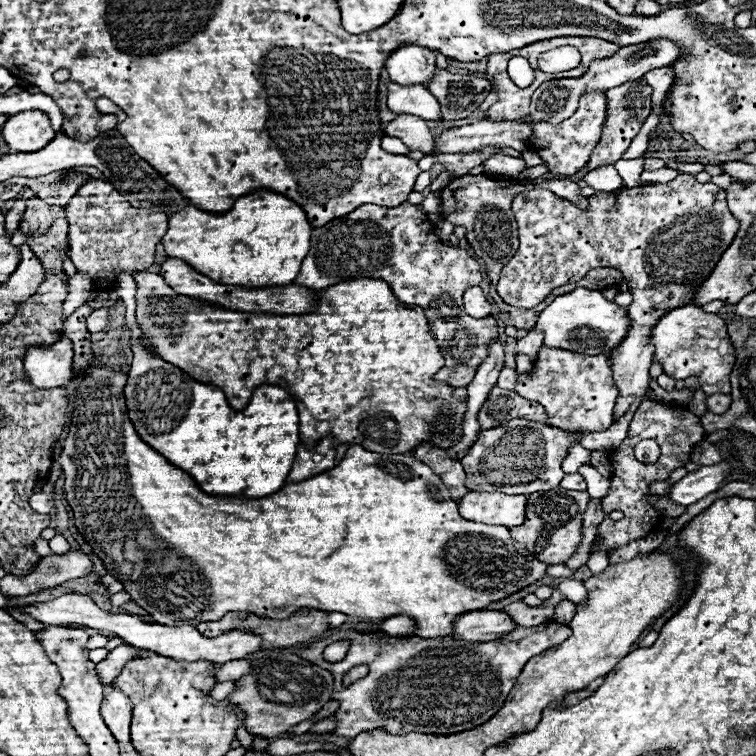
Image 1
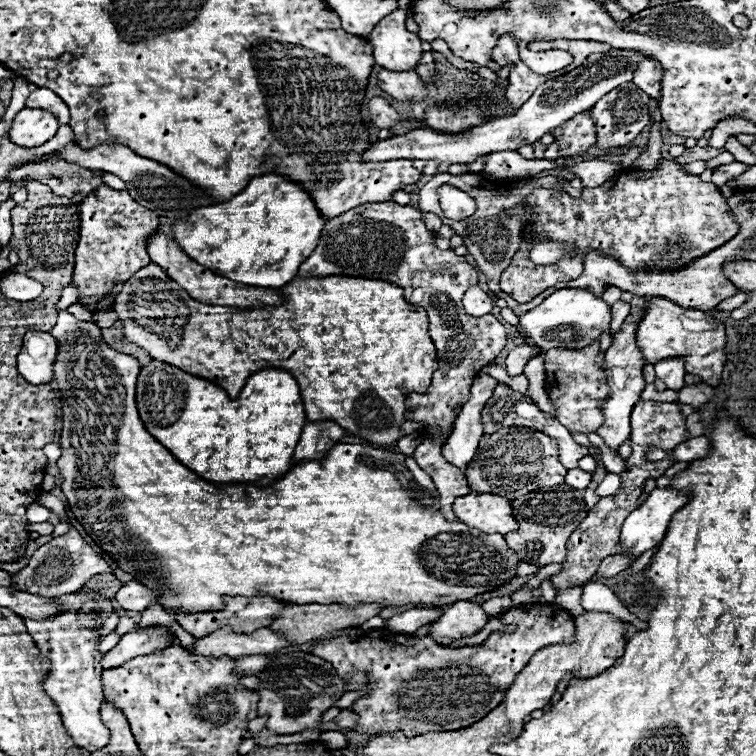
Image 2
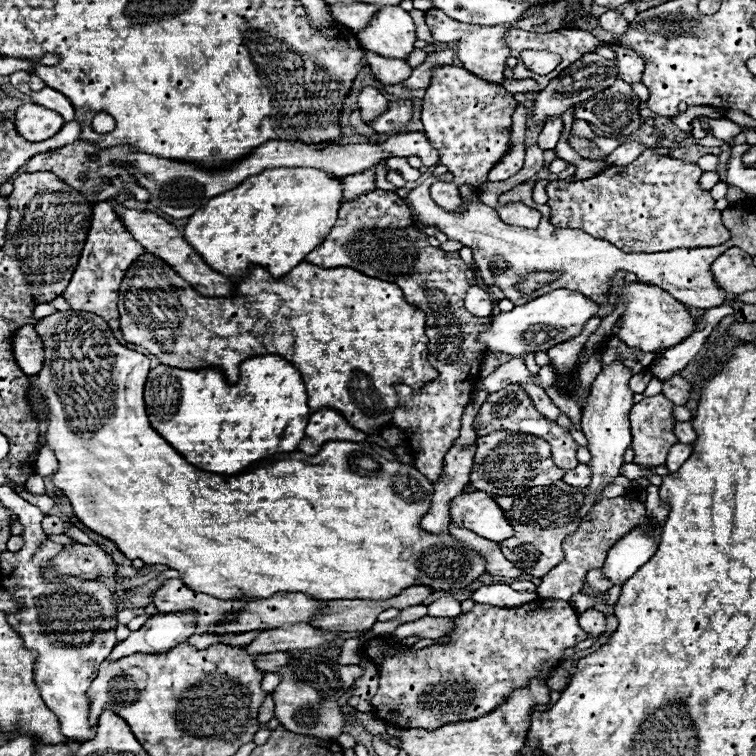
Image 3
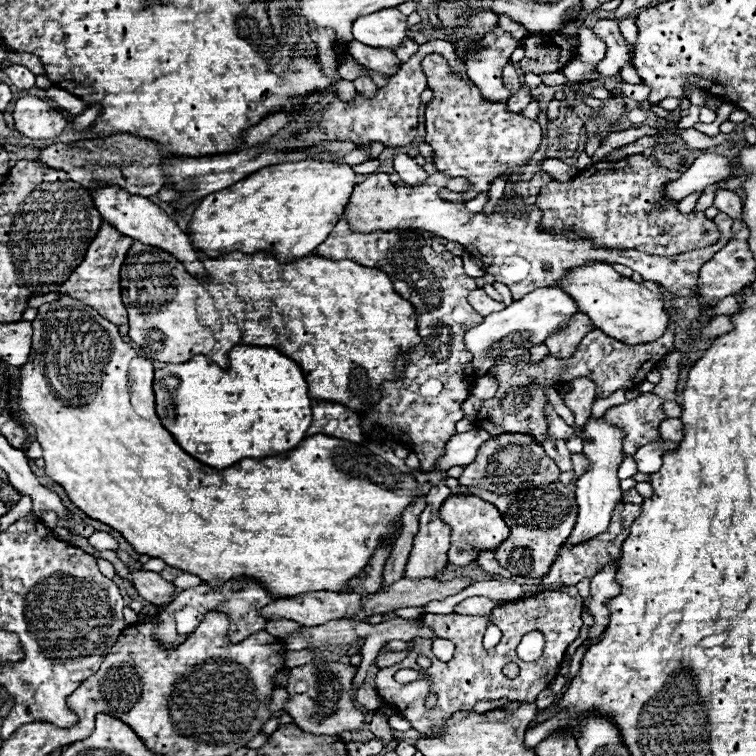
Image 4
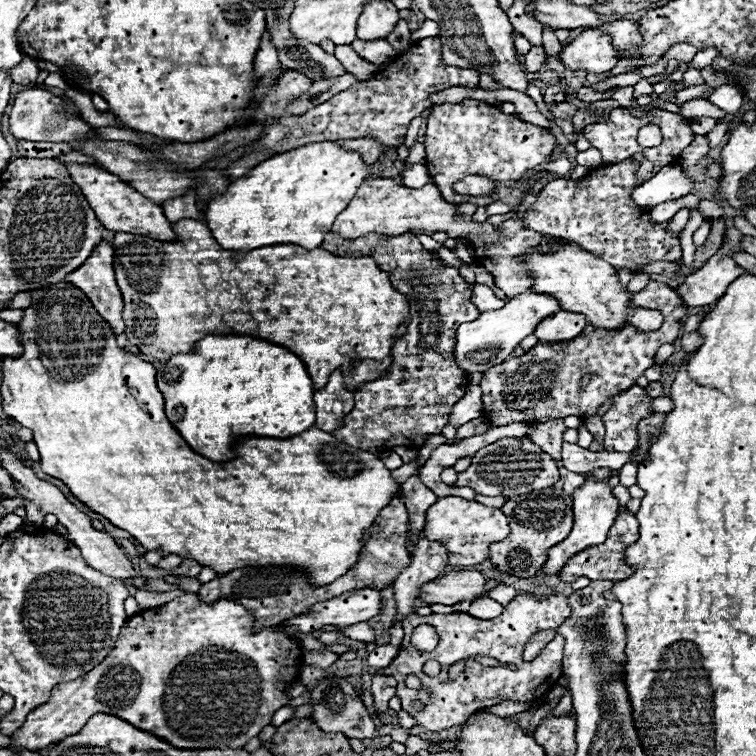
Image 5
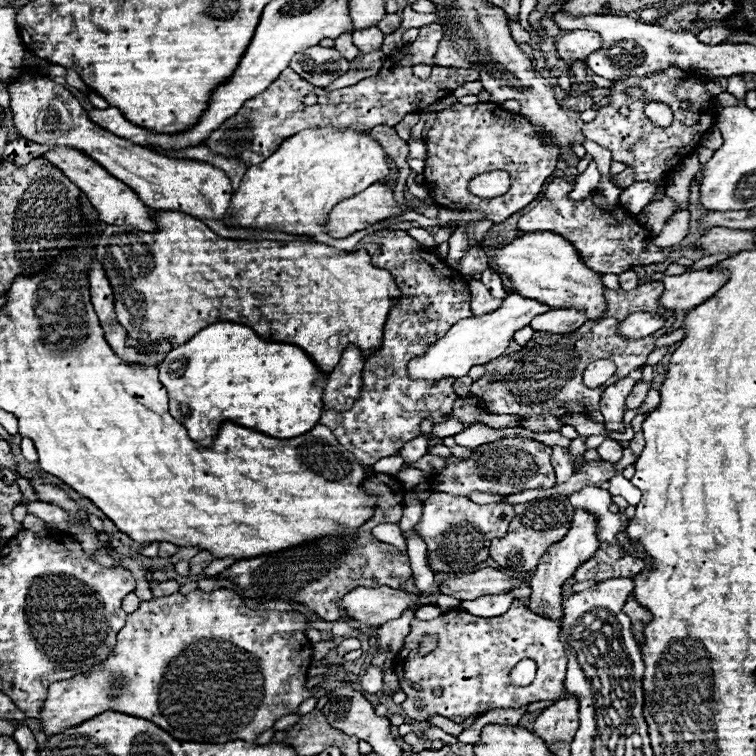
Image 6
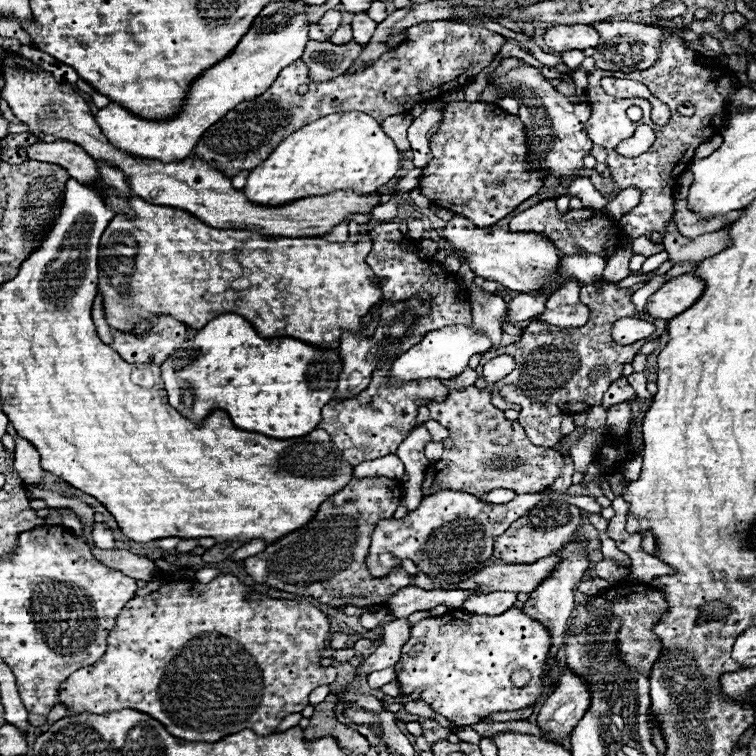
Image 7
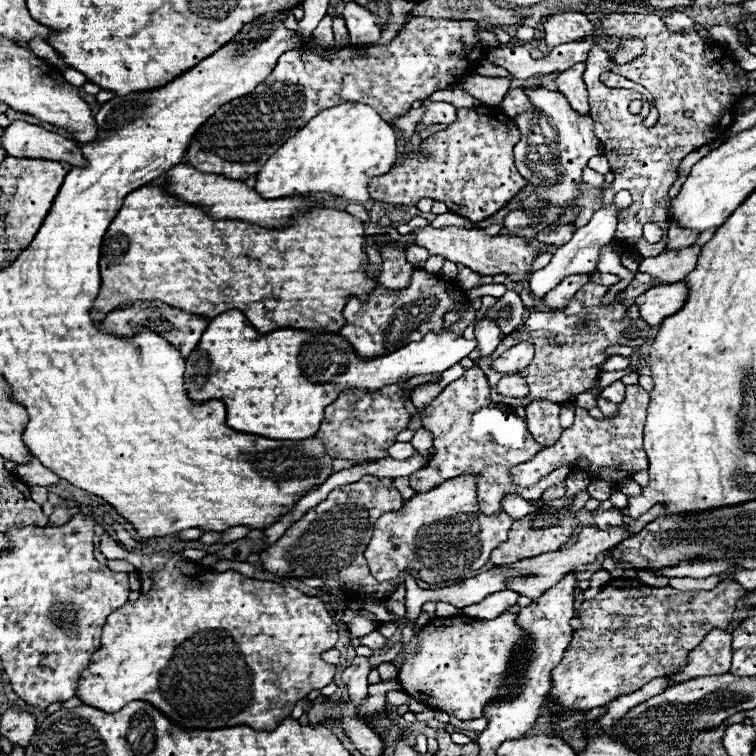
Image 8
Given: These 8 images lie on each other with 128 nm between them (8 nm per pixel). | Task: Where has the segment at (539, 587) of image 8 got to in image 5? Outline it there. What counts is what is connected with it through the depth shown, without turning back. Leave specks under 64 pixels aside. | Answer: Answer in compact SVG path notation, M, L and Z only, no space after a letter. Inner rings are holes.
M478 570L450 572L420 588L420 598L428 604L452 606L462 600L474 600L486 592L488 578Z

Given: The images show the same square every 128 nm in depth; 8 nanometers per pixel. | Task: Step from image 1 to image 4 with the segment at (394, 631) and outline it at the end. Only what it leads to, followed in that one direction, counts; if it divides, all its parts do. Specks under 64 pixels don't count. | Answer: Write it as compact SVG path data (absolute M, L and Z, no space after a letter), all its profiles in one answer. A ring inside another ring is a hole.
M472 596L472 598L466 598L462 600L454 612L456 614L468 614L468 616L490 616L490 612L496 608L496 602L484 598L484 596Z

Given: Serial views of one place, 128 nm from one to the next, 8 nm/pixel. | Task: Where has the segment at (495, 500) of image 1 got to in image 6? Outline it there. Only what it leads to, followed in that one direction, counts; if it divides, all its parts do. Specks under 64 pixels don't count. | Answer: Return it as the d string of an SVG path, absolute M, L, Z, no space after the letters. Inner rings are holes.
M434 492L422 504L422 520L416 524L416 534L428 544L430 566L436 572L458 572L468 562L484 562L488 558L488 546L492 538L502 538L508 532L508 524L514 520L512 504L480 506L466 496L450 496L446 492Z

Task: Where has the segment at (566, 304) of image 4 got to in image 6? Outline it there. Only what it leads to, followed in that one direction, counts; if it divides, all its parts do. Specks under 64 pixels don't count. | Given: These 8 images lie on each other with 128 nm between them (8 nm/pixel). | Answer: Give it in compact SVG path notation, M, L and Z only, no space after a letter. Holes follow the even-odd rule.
M510 294L502 308L498 308L496 312L490 312L486 316L480 318L464 318L460 322L456 322L442 338L438 338L436 342L432 342L424 354L412 358L406 366L408 378L412 380L442 380L442 378L460 378L466 376L468 370L476 364L486 364L498 356L502 356L514 336L516 330L524 328L530 324L530 320L542 312L548 312L550 306L540 304L536 300L518 296L518 294Z

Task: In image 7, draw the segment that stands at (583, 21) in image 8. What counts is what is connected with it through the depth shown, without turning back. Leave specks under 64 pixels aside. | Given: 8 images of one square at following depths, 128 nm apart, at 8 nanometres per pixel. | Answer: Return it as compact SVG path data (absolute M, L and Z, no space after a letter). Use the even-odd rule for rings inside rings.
M554 24L546 30L544 34L544 44L552 48L554 52L564 52L564 50L586 50L586 48L596 48L598 46L598 32L588 26L588 24Z

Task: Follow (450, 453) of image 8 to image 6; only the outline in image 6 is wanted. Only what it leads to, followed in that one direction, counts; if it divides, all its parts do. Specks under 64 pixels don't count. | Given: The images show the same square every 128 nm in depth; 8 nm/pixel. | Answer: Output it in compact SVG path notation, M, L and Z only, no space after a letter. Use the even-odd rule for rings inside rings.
M472 396L470 400L458 398L454 402L452 414L448 414L446 418L454 418L454 420L462 422L464 428L470 428L470 426L478 424L476 418L480 418L480 412L488 412L488 406L486 406L486 402L482 398L478 398L478 396ZM522 436L500 438L482 444L480 448L474 448L474 452L466 460L450 456L446 468L432 476L430 490L454 496L470 496L472 492L494 492L508 496L534 488L552 488L556 484L556 476L550 464L550 454L552 454L550 446L544 446L542 442L530 438Z

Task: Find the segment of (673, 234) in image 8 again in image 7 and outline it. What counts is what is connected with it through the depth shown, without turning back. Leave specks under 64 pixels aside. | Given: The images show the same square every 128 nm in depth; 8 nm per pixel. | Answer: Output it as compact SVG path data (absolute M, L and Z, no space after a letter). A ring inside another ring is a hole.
M676 202L676 212L674 212L674 222L678 232L684 238L696 238L708 232L716 232L724 226L724 218L716 216L716 218L704 218L704 216L694 216L690 210L686 210L684 206L678 206Z

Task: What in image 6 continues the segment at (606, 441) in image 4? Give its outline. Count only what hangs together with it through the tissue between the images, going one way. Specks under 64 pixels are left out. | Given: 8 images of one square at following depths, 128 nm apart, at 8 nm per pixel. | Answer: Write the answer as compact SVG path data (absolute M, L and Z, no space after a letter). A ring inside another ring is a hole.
M576 510L574 512L574 520L572 520L572 528L570 532L556 542L554 546L548 548L548 552L540 558L538 562L538 570L532 576L532 596L528 600L528 608L540 616L548 616L550 620L562 620L564 618L564 610L562 610L562 586L566 580L570 580L574 576L574 572L578 570L580 564L584 564L586 560L590 560L590 556L594 556L594 552L598 550L600 542L596 536L596 518L592 514L588 514L586 510Z

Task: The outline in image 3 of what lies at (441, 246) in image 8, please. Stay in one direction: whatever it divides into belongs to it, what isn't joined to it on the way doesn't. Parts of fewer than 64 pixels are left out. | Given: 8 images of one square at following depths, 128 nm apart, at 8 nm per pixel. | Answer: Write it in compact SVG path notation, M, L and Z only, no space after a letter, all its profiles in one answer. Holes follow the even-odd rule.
M624 282L614 302L614 308L618 306L624 306L624 312L620 316L620 328L614 336L618 336L630 348L642 348L644 352L658 352L680 344L694 332L694 318L688 314L684 304L674 300L668 292L664 292L658 286Z

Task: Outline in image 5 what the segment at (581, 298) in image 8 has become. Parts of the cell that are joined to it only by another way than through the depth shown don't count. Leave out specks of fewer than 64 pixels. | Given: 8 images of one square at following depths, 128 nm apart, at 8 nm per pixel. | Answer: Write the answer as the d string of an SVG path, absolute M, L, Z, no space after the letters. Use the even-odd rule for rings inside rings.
M650 280L648 286L640 292L632 294L630 304L634 306L656 306L664 314L664 324L656 332L638 332L634 326L624 326L620 330L604 330L588 324L580 336L574 340L564 340L564 342L546 342L540 340L532 350L528 350L524 356L508 358L502 364L496 364L484 372L484 378L480 382L480 388L484 392L484 416L494 424L494 426L506 426L512 422L526 422L526 424L538 424L538 422L548 422L556 418L564 418L570 414L582 414L582 412L598 412L598 408L614 394L620 390L630 388L638 376L642 376L650 366L654 366L654 354L656 350L666 344L674 342L680 332L680 324L686 316L686 306L682 304L680 296L666 284ZM584 374L592 374L590 384L580 388L580 380Z

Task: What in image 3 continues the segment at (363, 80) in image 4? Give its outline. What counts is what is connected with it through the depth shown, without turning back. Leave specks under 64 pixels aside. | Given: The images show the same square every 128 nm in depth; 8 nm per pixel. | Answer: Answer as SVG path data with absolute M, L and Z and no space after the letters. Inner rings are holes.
M364 86L360 90L360 94L358 94L358 104L362 108L362 120L370 122L370 120L374 120L374 116L378 112L382 112L382 108L386 108L388 100L386 100L386 96L378 88Z

